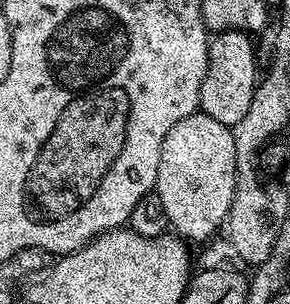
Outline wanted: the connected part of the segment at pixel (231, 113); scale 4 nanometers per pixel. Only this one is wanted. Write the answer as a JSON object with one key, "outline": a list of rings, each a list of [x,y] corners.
{"outline":[[[218,32],[210,39],[207,74],[203,78],[199,108],[215,118],[215,122],[230,126],[243,122],[243,114],[247,114],[251,106],[259,79],[254,45],[247,32]]]}

